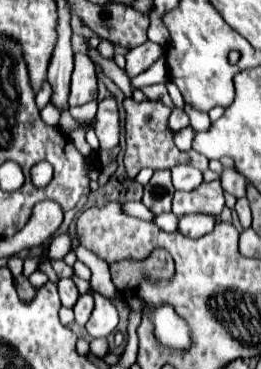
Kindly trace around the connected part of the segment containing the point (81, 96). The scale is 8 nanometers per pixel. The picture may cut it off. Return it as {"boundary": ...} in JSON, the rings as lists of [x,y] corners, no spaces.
{"boundary":[[[75,53],[75,69],[71,77],[71,95],[69,105],[85,105],[97,99],[97,75],[95,65],[85,53]]]}

